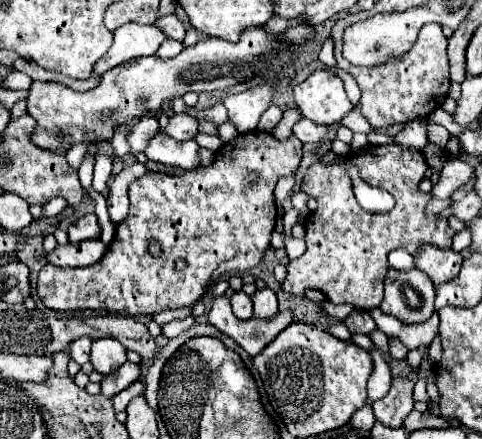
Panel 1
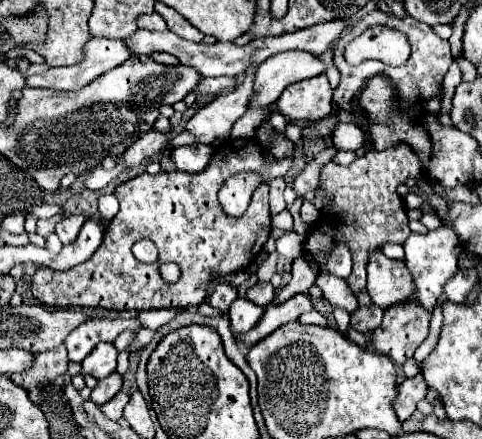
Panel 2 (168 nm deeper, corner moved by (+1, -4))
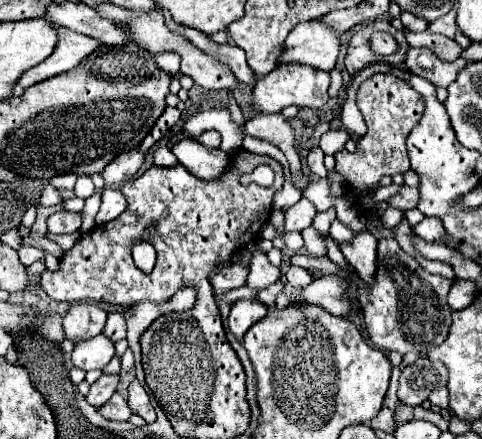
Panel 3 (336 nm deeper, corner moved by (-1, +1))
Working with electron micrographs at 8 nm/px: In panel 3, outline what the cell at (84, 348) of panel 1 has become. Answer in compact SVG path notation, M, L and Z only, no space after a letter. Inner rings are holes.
M76 304L64 314L64 334L74 344L102 334L106 312L96 304Z

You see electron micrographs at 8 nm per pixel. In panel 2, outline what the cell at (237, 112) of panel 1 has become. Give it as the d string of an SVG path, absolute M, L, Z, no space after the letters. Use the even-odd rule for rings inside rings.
M284 51L276 53L276 57L266 59L254 77L254 95L248 103L248 109L268 107L272 101L280 97L280 93L302 79L316 77L324 73L326 65L304 51Z

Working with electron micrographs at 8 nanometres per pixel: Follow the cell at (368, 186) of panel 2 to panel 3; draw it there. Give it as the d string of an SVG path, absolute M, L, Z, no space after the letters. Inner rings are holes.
M388 72L388 74L370 76L358 88L356 102L366 120L368 132L364 138L356 142L354 152L340 150L334 154L334 158L336 158L336 170L346 176L346 192L356 196L356 200L362 200L368 198L370 192L374 192L380 186L378 182L382 178L404 174L410 168L406 138L424 114L424 100L406 80L392 76Z

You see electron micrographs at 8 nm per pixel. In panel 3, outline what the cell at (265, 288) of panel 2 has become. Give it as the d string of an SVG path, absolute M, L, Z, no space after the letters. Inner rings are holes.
M252 242L246 246L246 250L252 254L252 260L250 260L250 274L248 274L248 286L254 288L254 290L262 290L274 282L278 282L280 278L280 268L272 266L268 256L264 252L258 250L258 244Z

